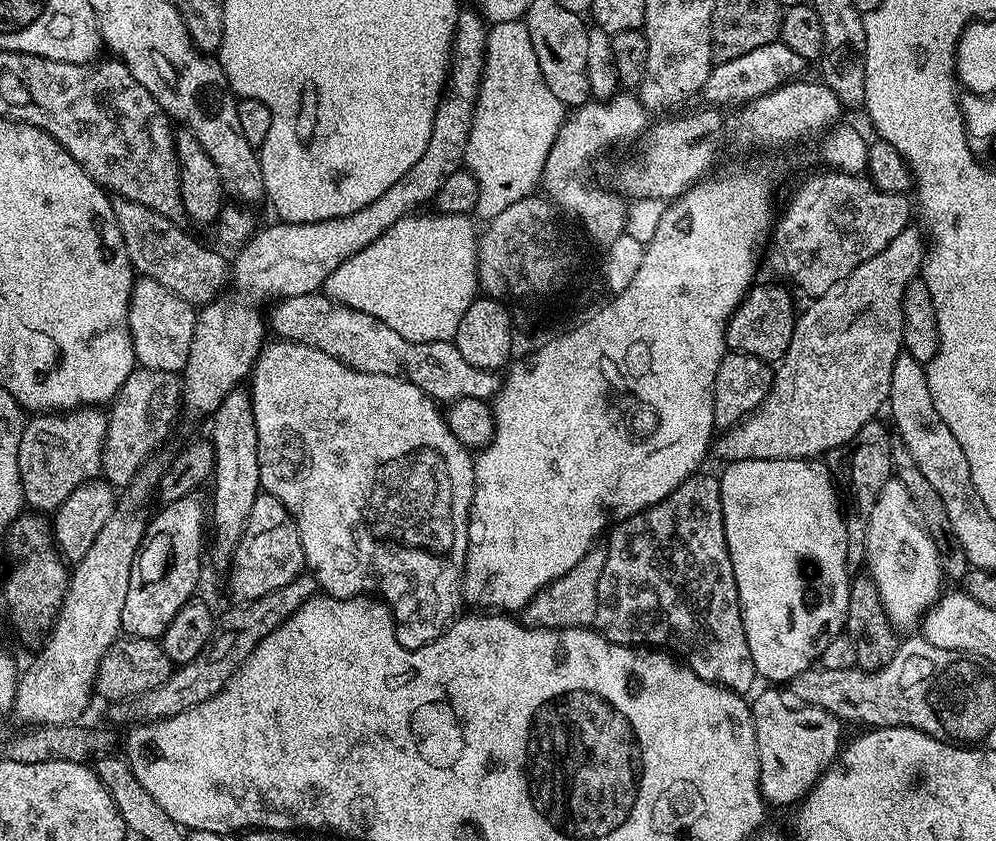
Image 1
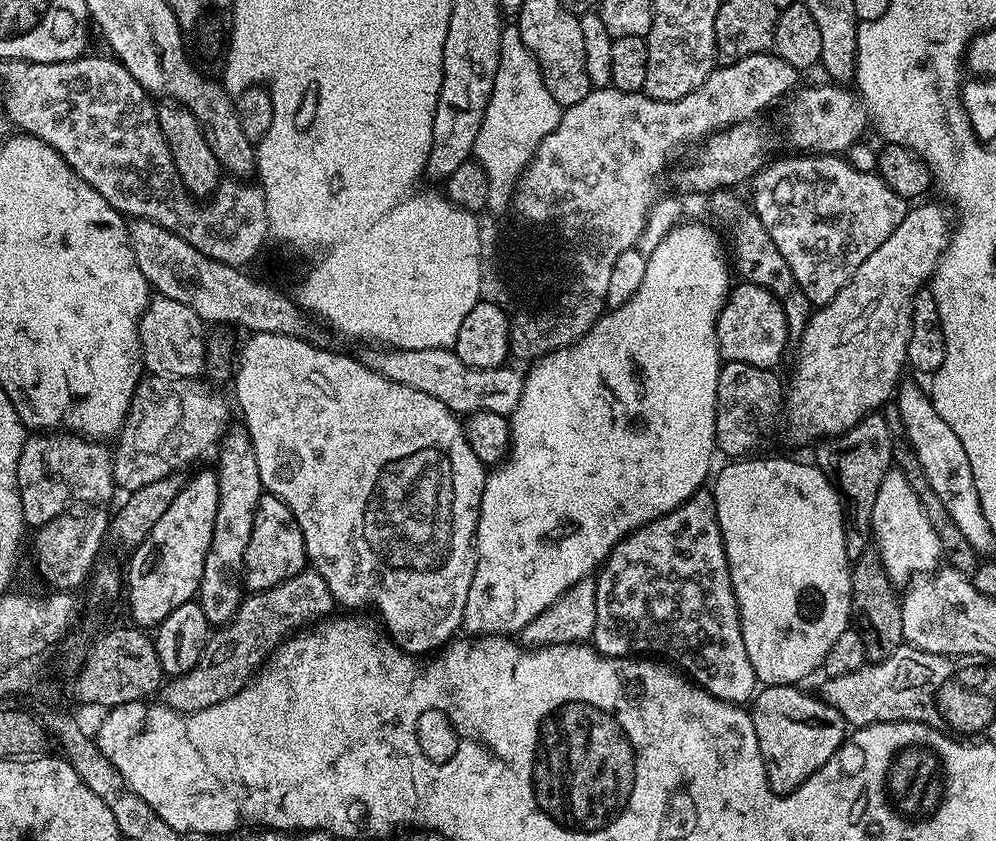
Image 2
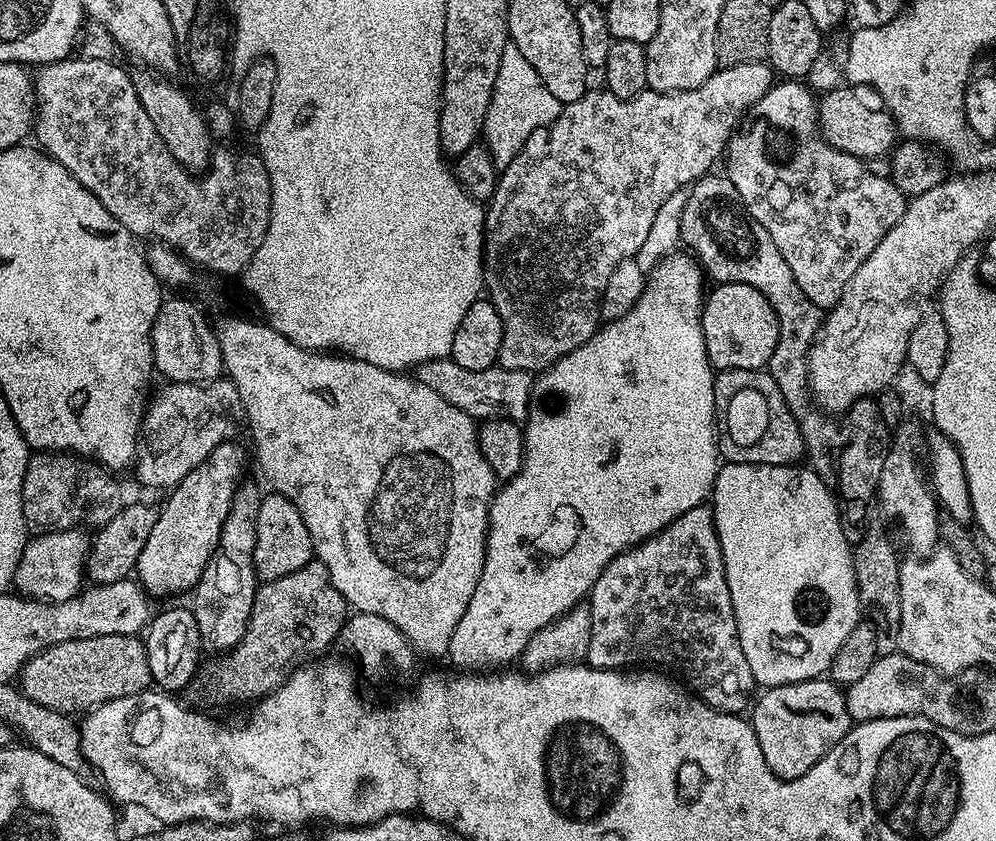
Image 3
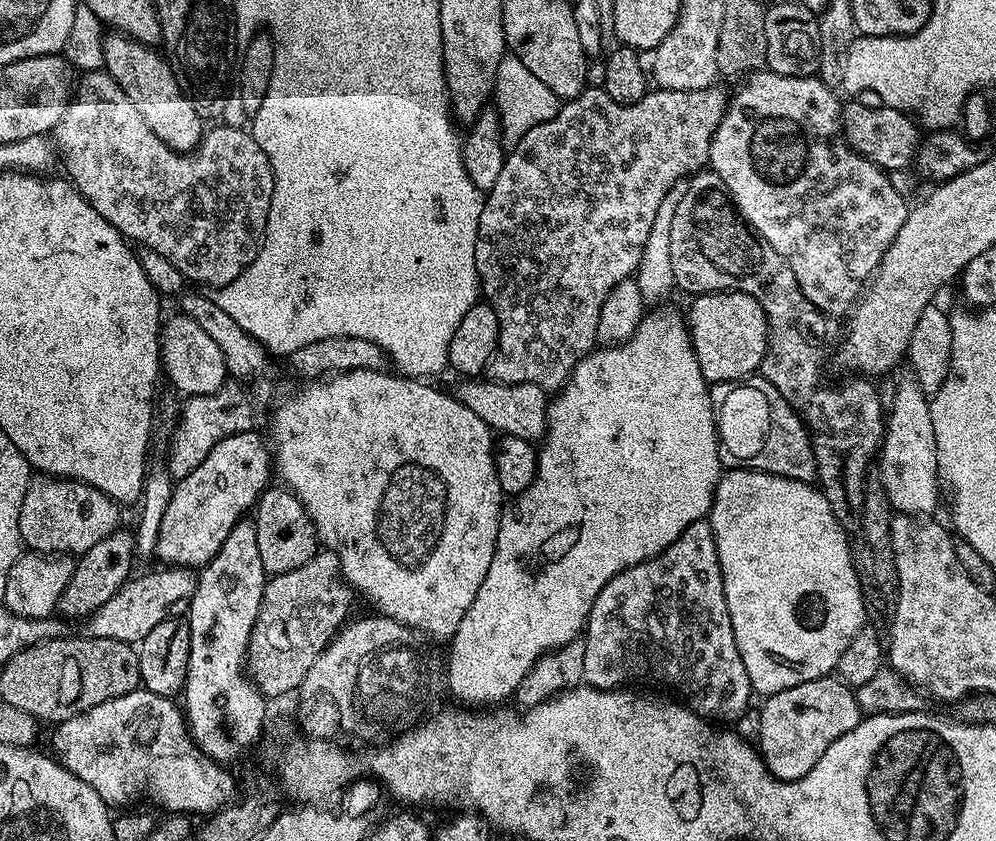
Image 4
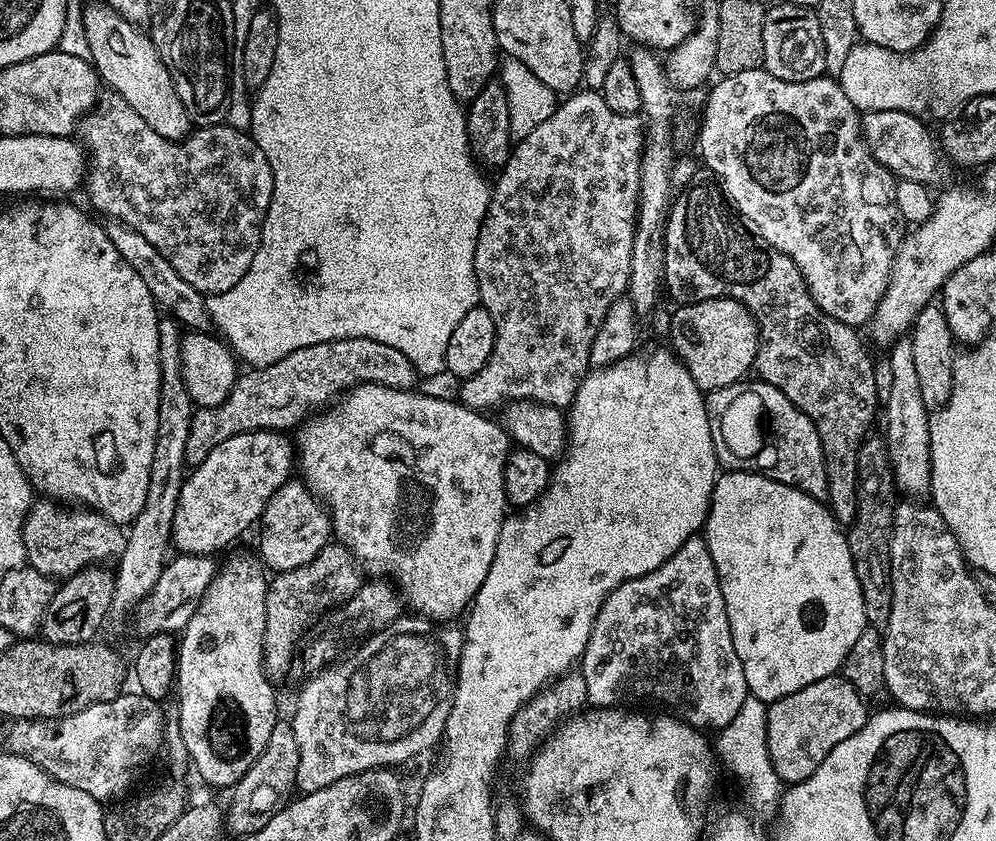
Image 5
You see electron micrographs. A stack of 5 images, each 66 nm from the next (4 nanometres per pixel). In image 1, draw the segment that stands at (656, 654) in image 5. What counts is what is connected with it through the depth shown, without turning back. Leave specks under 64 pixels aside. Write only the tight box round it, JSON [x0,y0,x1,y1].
[598,475,758,694]

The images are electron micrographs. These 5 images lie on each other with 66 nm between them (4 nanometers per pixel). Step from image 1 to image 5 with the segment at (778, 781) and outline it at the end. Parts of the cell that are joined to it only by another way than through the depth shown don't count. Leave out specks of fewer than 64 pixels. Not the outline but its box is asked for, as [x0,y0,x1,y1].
[766,674,870,786]

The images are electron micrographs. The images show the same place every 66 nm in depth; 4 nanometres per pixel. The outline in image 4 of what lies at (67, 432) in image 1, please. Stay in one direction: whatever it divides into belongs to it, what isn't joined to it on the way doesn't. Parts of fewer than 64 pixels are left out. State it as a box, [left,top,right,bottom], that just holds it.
[18,474,121,554]

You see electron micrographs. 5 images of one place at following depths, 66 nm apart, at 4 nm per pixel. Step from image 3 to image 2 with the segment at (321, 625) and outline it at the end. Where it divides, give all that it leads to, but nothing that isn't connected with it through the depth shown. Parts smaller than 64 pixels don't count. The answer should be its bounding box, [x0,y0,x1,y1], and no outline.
[162,566,333,712]

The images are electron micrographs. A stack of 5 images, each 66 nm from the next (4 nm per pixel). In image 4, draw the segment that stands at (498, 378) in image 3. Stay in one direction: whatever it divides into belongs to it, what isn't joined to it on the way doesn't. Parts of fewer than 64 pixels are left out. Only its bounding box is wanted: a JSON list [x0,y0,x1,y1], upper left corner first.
[458,378,550,442]

